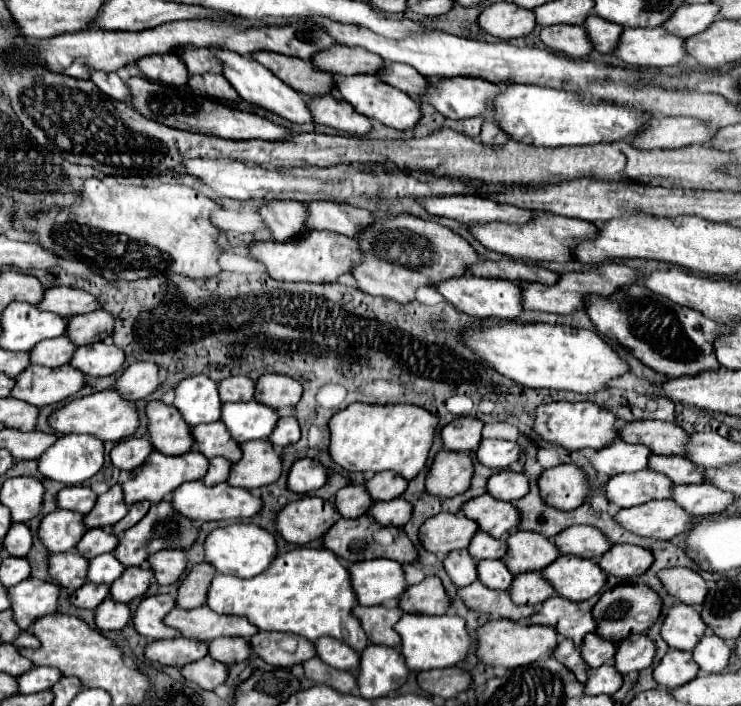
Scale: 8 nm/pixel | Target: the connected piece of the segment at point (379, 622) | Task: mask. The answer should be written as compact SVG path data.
M357 606L353 610L353 614L361 620L361 626L363 626L369 642L391 646L397 650L401 648L401 636L395 632L395 624L401 620L403 612L397 606L395 608Z

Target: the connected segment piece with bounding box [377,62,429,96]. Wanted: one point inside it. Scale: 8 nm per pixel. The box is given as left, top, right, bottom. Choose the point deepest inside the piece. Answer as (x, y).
(403, 77)

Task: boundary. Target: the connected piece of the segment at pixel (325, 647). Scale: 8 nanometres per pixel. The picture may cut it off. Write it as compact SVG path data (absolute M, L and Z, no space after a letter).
M319 638L315 642L315 648L317 648L317 656L325 664L353 674L359 672L361 654L351 646L345 646L345 642L337 642L337 638Z

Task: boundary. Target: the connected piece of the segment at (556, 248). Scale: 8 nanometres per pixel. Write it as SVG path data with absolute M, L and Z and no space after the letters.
M539 212L535 214L527 224L509 224L509 222L487 222L485 226L469 226L469 232L489 250L507 254L515 260L571 260L571 246L581 242L583 238L593 236L595 226L591 222L579 220L579 218L565 218L565 216L555 216L549 212Z

